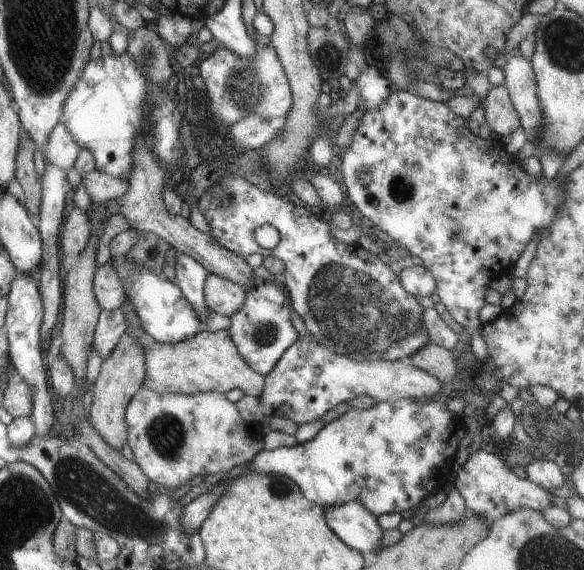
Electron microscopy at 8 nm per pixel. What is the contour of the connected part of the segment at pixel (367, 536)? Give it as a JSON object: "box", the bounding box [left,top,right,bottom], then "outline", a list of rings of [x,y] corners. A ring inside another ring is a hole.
{"box":[323,501,383,554],"outline":[[[359,501],[345,502],[323,509],[327,526],[349,548],[365,554],[376,552],[383,531],[374,517]]]}

